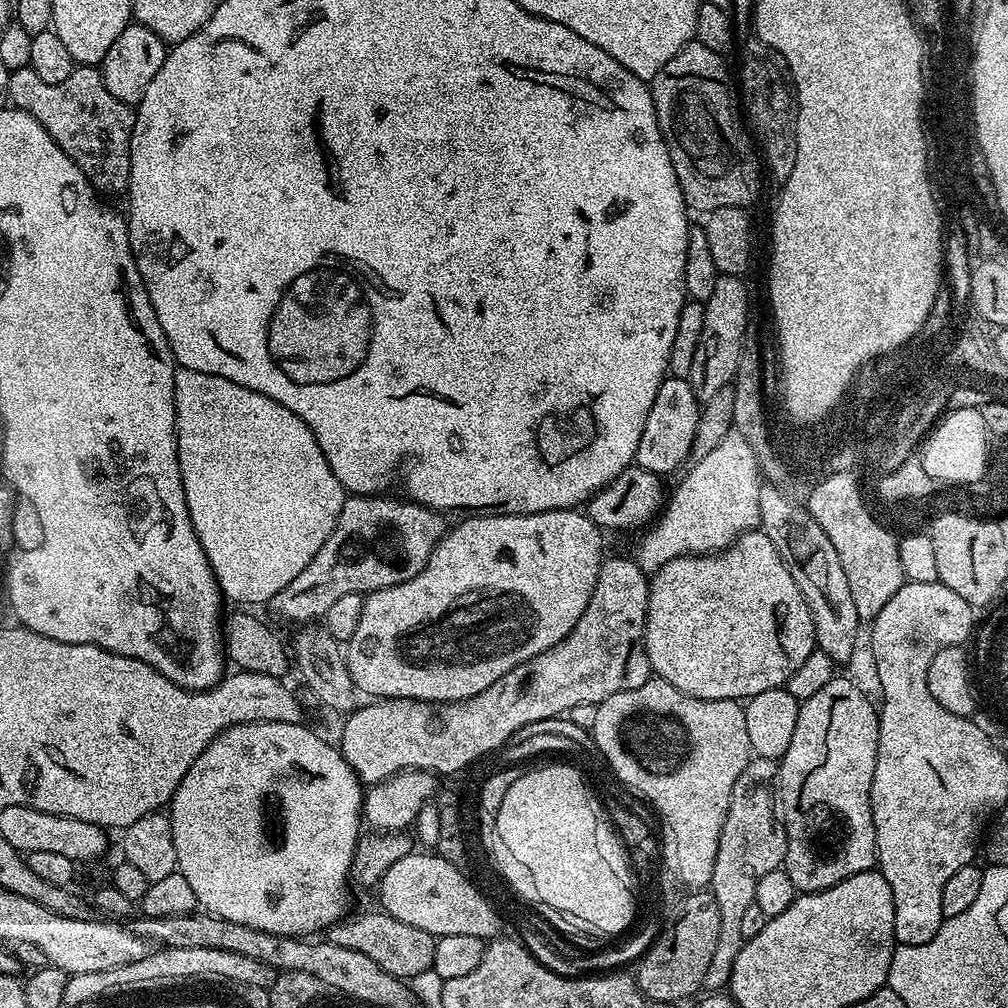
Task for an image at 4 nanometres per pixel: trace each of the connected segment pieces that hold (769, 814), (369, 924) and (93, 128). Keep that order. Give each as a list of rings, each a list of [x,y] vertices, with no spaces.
[[[756,756],[749,759],[746,770],[742,770],[742,774],[738,774],[738,782],[734,782],[726,822],[722,826],[722,834],[718,838],[718,858],[714,858],[714,874],[710,885],[714,902],[718,902],[718,910],[722,914],[722,923],[718,929],[718,946],[714,946],[714,958],[710,958],[710,970],[706,970],[706,978],[703,983],[705,989],[720,990],[727,985],[734,970],[734,958],[738,958],[745,942],[742,934],[742,917],[746,909],[756,902],[756,880],[770,874],[770,870],[779,868],[784,863],[786,838],[783,827],[778,823],[778,800],[773,789],[772,792],[768,789],[771,784],[773,787],[777,780],[777,761]]]
[[[383,910],[375,911],[366,912],[362,916],[349,915],[339,920],[327,929],[327,943],[344,946],[346,950],[356,950],[358,954],[366,954],[366,958],[376,962],[382,970],[386,970],[386,974],[394,974],[405,982],[423,972],[431,972],[437,937],[426,934],[426,930],[418,930],[418,926],[398,922],[398,918]]]
[[[96,66],[73,67],[70,78],[63,82],[42,82],[38,74],[34,74],[32,67],[13,68],[8,73],[8,104],[13,108],[20,108],[26,114],[33,116],[41,126],[54,138],[57,146],[64,151],[86,174],[86,178],[92,183],[97,193],[108,196],[123,197],[128,191],[130,182],[130,138],[132,127],[136,121],[136,113],[133,105],[126,102],[118,102],[110,90],[106,90],[104,79]]]

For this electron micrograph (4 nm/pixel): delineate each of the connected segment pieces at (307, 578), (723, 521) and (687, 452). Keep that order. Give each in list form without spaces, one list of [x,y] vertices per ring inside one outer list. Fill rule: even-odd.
[[[349,495],[322,550],[310,558],[310,566],[290,586],[268,600],[266,611],[276,620],[307,626],[323,618],[345,594],[377,592],[414,578],[444,537],[445,517],[415,500],[392,495]]]
[[[735,430],[729,432],[718,446],[714,446],[714,450],[710,450],[710,454],[706,454],[706,458],[695,461],[691,466],[693,468],[685,474],[676,493],[673,496],[671,493],[658,523],[652,526],[657,528],[649,527],[649,532],[636,548],[636,565],[646,573],[654,574],[666,566],[666,562],[679,556],[719,552],[736,537],[753,531],[759,525],[762,475],[756,465],[754,450],[746,446],[746,438],[742,438],[742,434]]]
[[[665,378],[658,390],[658,398],[654,398],[654,406],[650,406],[650,414],[646,414],[646,426],[642,426],[642,439],[638,441],[638,450],[634,461],[635,467],[645,468],[657,474],[672,472],[685,459],[692,454],[694,434],[698,430],[698,418],[700,417],[701,401],[696,399],[694,390],[684,378]]]

